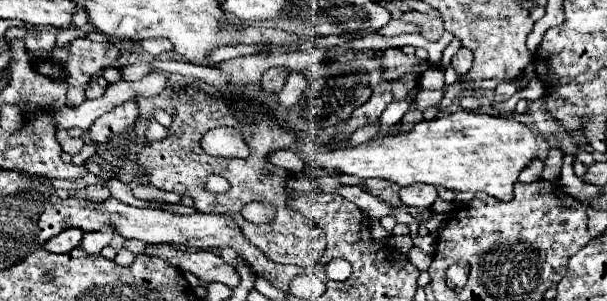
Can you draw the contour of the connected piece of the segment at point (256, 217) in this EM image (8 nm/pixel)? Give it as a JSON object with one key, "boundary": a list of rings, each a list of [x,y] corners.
{"boundary":[[[249,203],[243,207],[241,215],[249,223],[269,223],[269,221],[273,221],[275,207],[269,203]]]}

